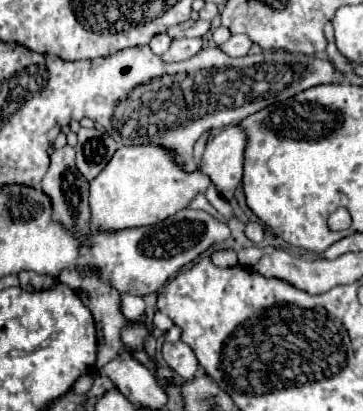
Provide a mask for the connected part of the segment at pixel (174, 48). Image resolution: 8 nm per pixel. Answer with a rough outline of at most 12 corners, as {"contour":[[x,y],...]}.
{"contour":[[201,38],[173,40],[165,62],[189,60],[201,50]]}

